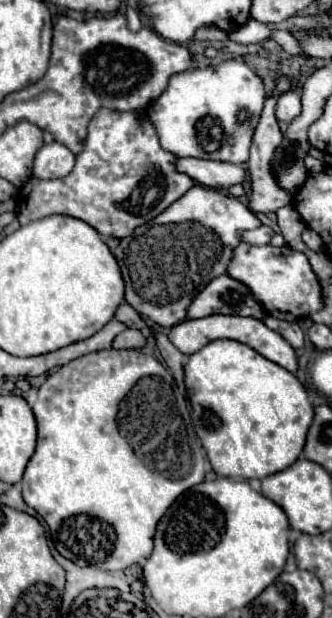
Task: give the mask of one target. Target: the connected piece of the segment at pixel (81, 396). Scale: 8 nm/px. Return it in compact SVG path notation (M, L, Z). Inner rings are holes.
M111 348L85 356L57 368L39 388L37 402L33 404L39 436L35 454L31 456L23 474L23 500L49 524L51 538L61 556L69 558L77 566L95 566L99 570L119 574L129 584L127 592L135 593L143 599L142 582L138 574L131 572L127 566L151 554L155 526L167 508L175 502L175 498L189 486L195 486L210 477L215 479L215 473L195 434L185 398L177 390L177 384L167 368L163 368L153 356L143 354L141 350ZM167 376L171 382L165 380ZM116 418L119 426L114 421ZM77 514L89 514L111 524L116 536L114 548L103 540L67 540L67 532L73 534L73 526L67 530L65 518ZM105 548L113 548L111 556L106 560Z

